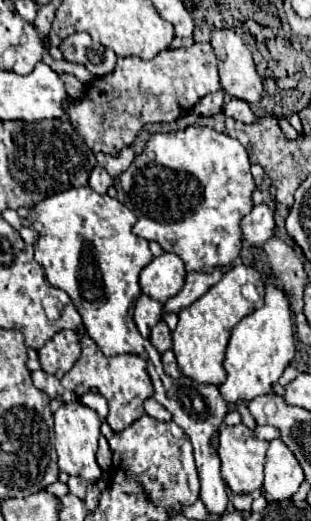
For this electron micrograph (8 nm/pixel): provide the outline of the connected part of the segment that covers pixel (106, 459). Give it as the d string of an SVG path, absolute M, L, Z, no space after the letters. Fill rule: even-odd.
M101 438L99 440L99 452L97 452L97 464L101 466L101 470L107 472L111 468L111 456L113 456L113 452L109 448L107 438Z

